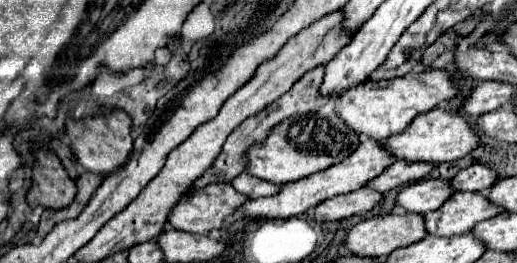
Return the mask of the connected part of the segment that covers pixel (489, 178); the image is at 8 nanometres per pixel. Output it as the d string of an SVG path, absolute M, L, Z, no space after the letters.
M475 163L475 165L459 171L459 175L451 181L451 185L457 187L459 191L463 189L463 191L483 191L483 193L487 193L497 181L499 181L499 175L493 169L489 169L481 163Z

